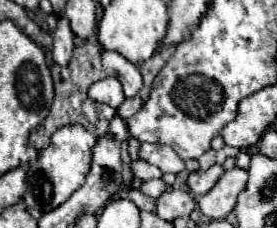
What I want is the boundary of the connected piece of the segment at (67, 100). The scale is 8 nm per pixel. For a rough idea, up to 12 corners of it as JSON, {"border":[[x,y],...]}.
{"border":[[74,48],[70,66],[52,66],[56,98],[30,134],[36,150],[68,124],[96,138],[116,110],[88,98],[106,72],[100,48]]}

